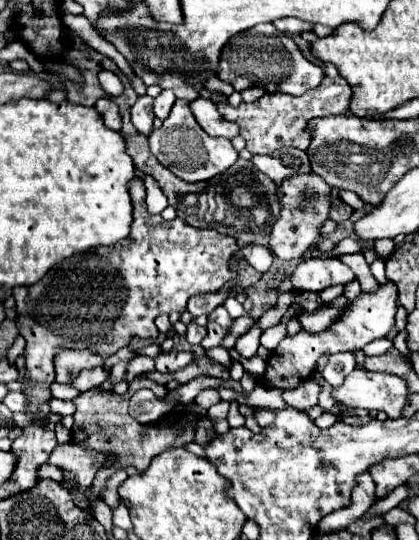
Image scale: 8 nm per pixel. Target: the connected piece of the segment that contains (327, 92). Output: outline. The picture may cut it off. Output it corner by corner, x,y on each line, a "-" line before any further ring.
325,64
323,70
325,70
323,82
315,90
309,90
303,96
289,96
289,94
275,92
275,94
265,94
257,102
251,102
251,104
241,102
237,108
233,108
233,106
229,106
229,102
225,100
223,94
215,94
213,102
217,102
217,98
221,98
217,102
219,112
223,114
225,120
235,122
239,126
239,136
243,136
247,140
247,150
251,154
273,154
275,150
279,150
283,146
295,146
295,148
307,150
309,134
305,132
305,126
307,126
309,118
345,114
349,110
349,102
353,98
353,90
351,90
349,82
335,70
335,66

